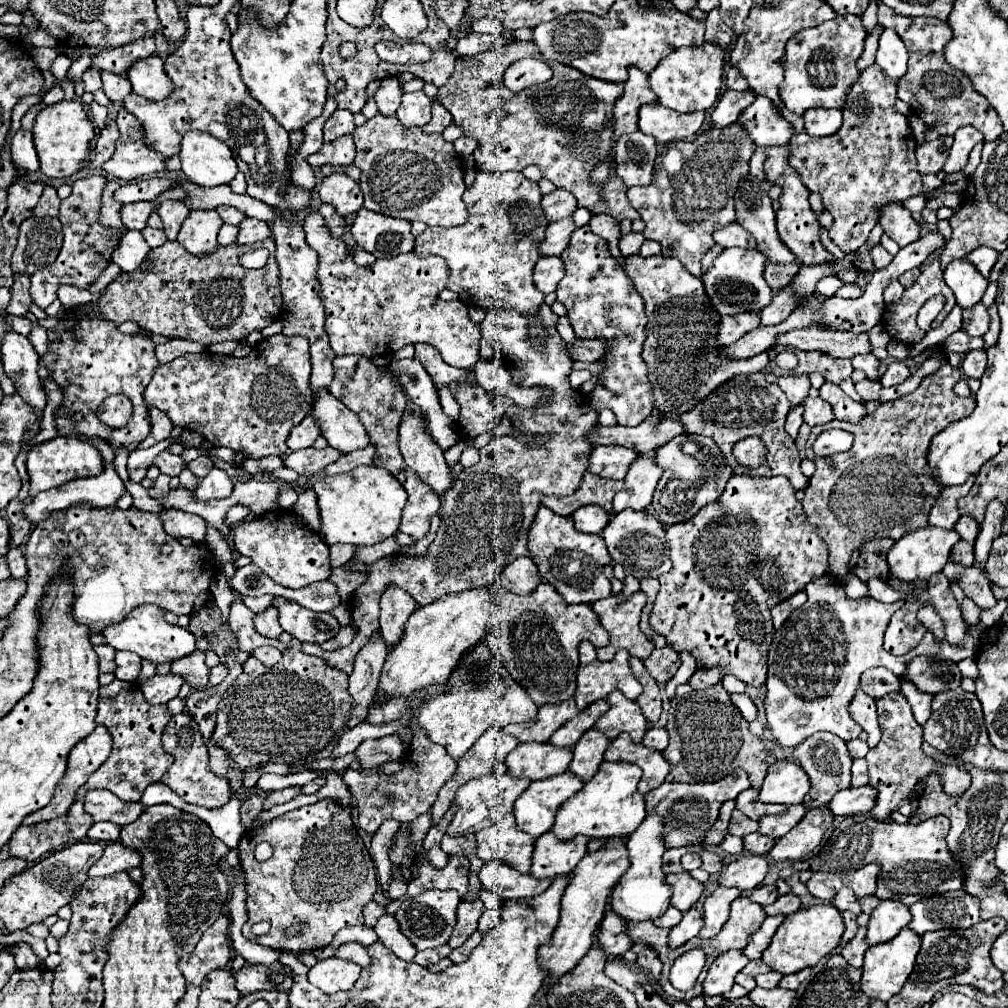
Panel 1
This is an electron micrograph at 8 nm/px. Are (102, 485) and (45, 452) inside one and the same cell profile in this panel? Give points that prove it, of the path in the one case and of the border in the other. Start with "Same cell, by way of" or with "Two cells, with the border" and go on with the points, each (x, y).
Two cells, with the border (33, 498), (38, 493), (61, 487), (62, 485), (69, 484), (70, 481), (98, 476), (103, 473), (103, 463)

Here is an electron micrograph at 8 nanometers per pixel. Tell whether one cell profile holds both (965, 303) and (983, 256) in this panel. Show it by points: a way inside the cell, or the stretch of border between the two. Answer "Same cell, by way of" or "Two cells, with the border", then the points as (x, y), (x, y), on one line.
Two cells, with the border (965, 258), (966, 261), (972, 263), (972, 265), (974, 265), (974, 267), (976, 267), (976, 269), (984, 277), (988, 278)

